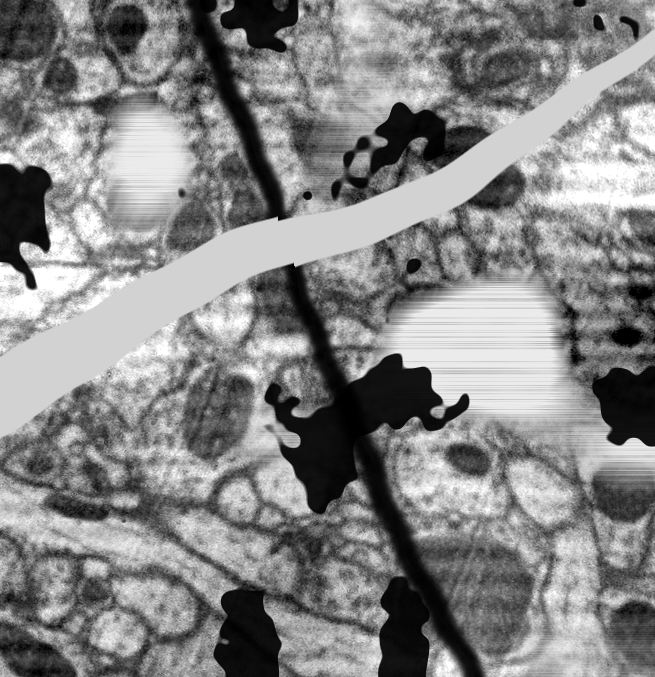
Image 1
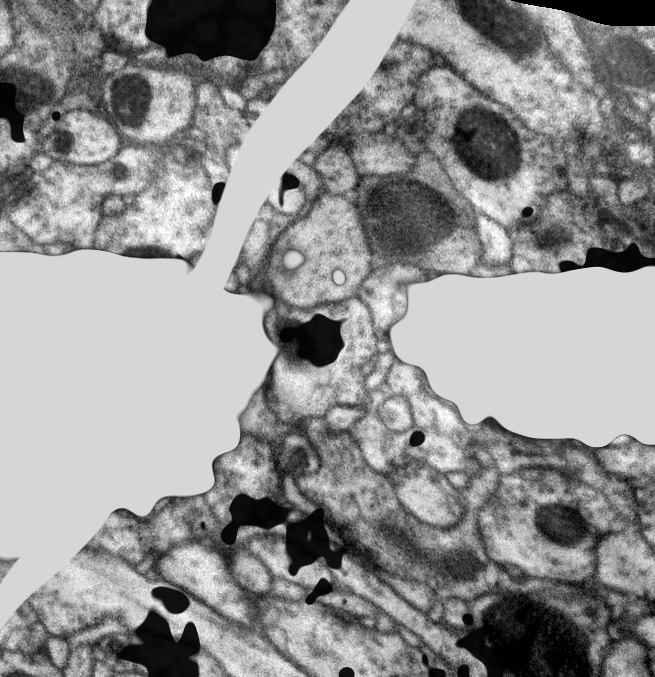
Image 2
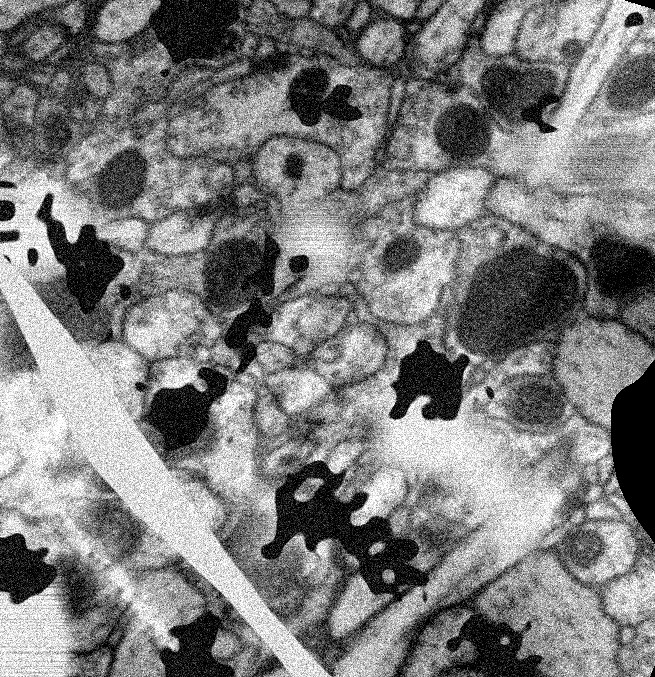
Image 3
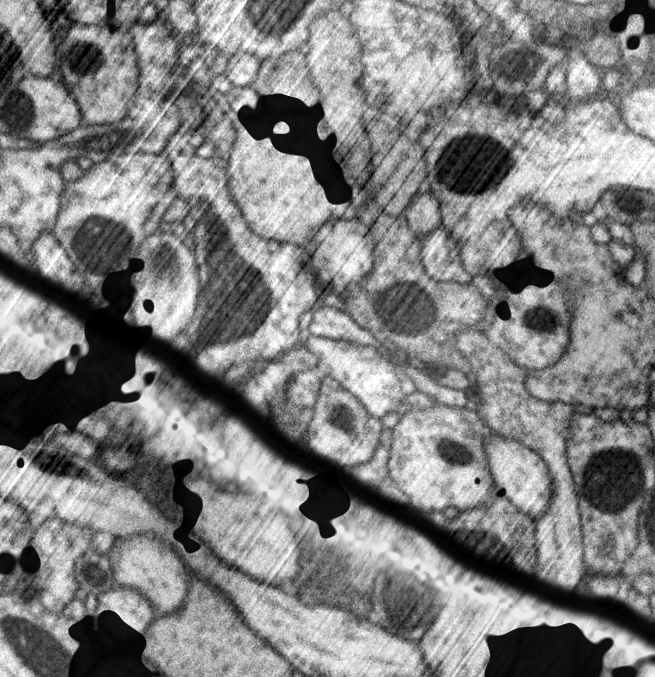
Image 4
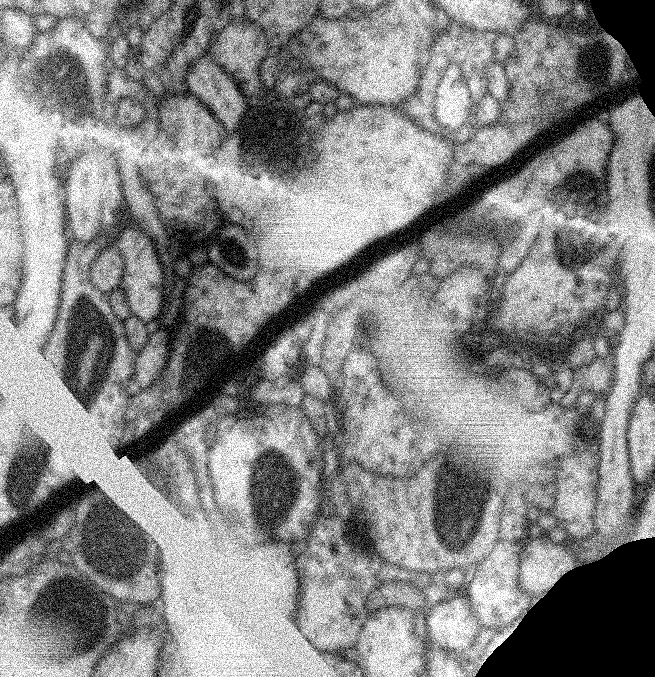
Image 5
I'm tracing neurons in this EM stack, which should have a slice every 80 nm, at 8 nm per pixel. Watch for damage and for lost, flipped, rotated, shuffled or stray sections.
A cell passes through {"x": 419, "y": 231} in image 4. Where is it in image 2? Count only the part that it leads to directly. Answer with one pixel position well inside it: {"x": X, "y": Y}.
{"x": 498, "y": 249}

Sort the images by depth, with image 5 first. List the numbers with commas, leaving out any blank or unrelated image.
5, 2, 3, 1, 4

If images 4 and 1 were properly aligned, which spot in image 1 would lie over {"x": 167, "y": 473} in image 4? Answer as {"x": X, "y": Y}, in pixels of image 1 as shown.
{"x": 177, "y": 510}

